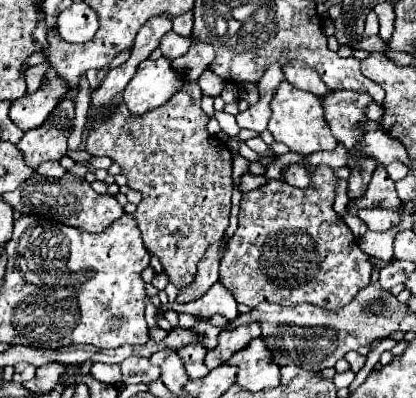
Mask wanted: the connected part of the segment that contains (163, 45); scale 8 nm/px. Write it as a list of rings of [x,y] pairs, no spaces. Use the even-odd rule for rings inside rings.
[[[168,31],[168,33],[160,39],[160,51],[162,51],[162,55],[164,55],[166,59],[172,61],[172,59],[184,55],[184,53],[188,51],[190,43],[192,43],[190,37],[180,37],[178,33]]]

